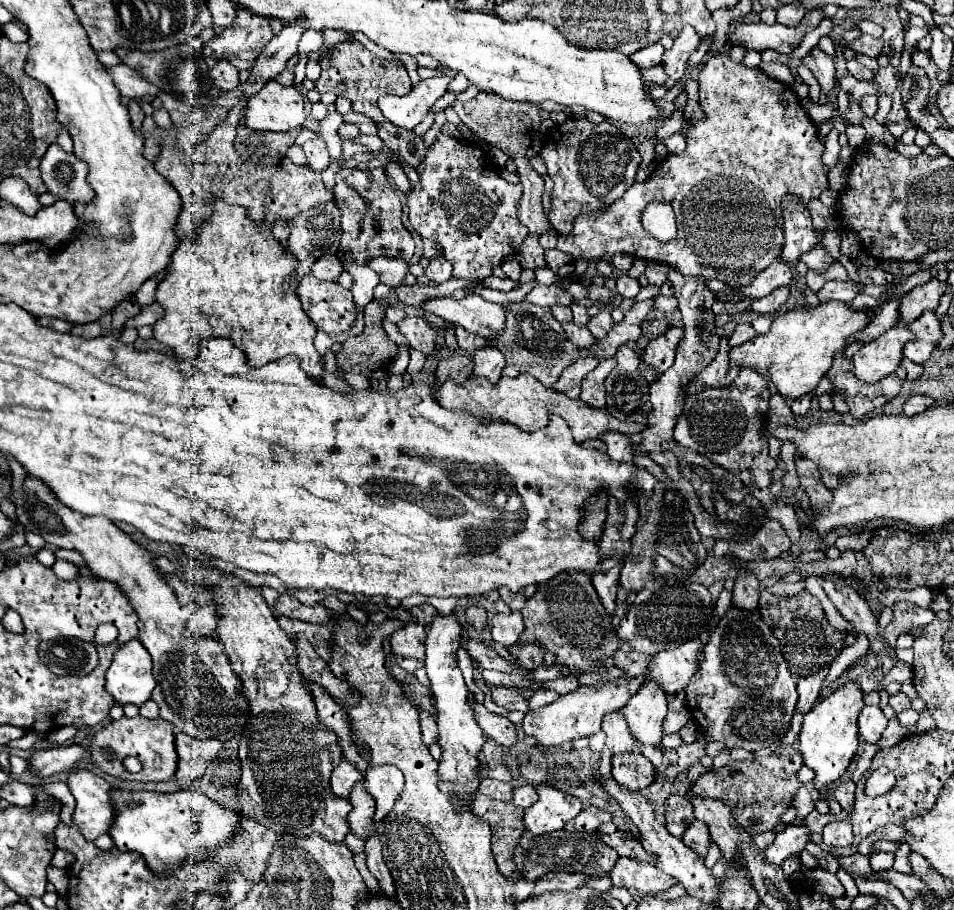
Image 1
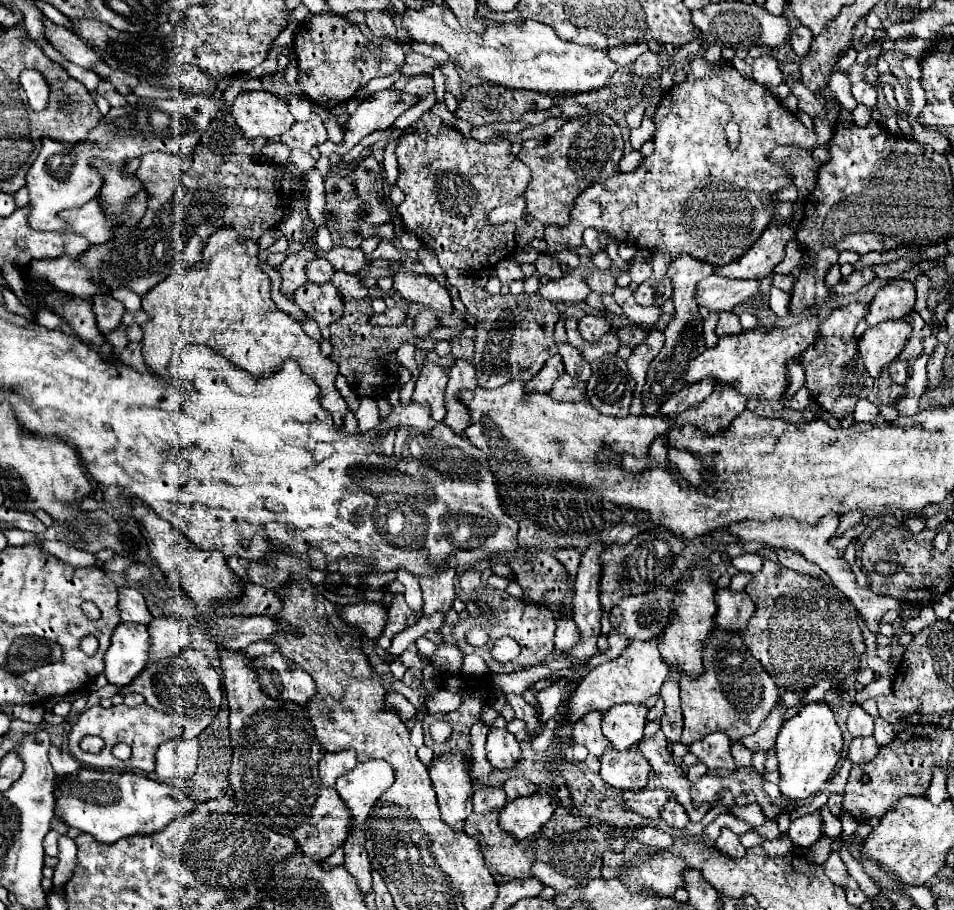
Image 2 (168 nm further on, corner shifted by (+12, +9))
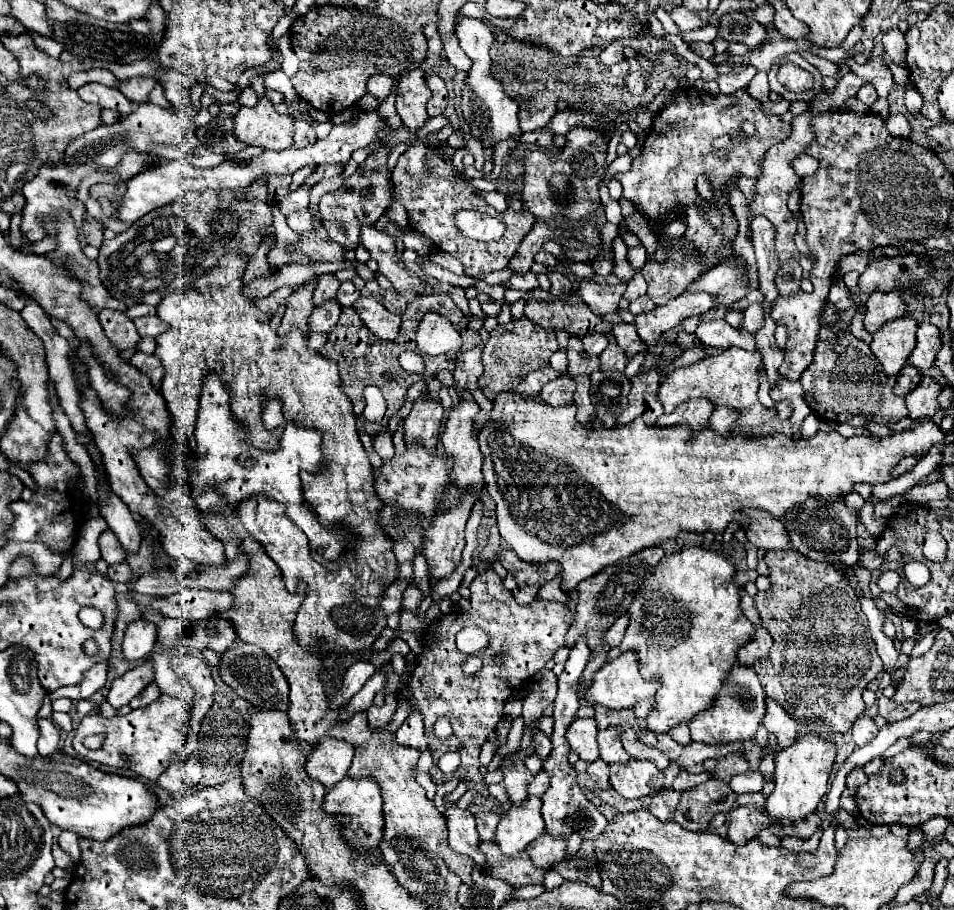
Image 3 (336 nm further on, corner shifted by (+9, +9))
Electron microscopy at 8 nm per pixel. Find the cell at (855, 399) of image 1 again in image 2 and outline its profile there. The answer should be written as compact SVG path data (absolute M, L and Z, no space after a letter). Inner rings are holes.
M850 303L846 307L834 309L830 317L824 323L820 323L818 341L802 353L802 367L806 369L806 389L810 391L818 407L832 413L838 419L852 415L858 399L868 399L874 405L894 405L906 393L906 389L900 385L878 383L880 379L872 379L866 373L862 359L858 357L854 327L860 319L864 319L866 309L868 305L864 303Z

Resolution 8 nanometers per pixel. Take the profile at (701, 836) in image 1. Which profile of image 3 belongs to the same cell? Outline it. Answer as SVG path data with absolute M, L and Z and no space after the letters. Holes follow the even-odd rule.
M663 789L659 791L651 803L649 803L649 811L659 819L659 821L669 821L671 813L675 813L677 805L679 805L679 797L681 793L675 789Z

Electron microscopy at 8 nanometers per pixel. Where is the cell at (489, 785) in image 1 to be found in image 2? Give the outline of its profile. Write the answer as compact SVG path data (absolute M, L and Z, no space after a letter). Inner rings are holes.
M482 787L474 793L474 813L502 811L506 805L506 793L498 787Z

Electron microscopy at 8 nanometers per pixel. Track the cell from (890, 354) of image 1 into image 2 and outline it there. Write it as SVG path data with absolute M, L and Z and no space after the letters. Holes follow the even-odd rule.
M884 321L876 327L868 327L864 335L858 339L860 357L864 359L866 371L872 377L878 377L882 369L886 369L904 349L910 339L912 327L904 321Z

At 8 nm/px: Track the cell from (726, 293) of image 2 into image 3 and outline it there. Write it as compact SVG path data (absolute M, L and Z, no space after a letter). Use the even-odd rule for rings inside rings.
M685 291L683 295L671 299L663 307L657 307L655 311L649 311L645 315L635 315L635 327L641 341L645 341L647 345L657 343L665 331L673 329L683 319L701 315L713 307L715 307L715 297L711 297L709 293Z

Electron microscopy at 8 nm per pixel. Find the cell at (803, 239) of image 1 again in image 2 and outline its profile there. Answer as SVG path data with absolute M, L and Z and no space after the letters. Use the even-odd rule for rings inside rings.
M788 221L780 225L768 225L760 239L736 261L716 269L718 275L728 279L764 279L784 259L784 245L796 237L796 229L790 229Z

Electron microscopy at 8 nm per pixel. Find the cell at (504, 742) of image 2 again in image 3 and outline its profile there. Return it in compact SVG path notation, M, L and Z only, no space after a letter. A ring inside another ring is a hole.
M501 759L501 771L503 771L503 783L505 783L505 789L507 789L507 795L511 799L511 803L519 805L527 799L527 785L531 781L531 773L529 769L525 767L525 761L519 759L519 761L511 761L511 759Z

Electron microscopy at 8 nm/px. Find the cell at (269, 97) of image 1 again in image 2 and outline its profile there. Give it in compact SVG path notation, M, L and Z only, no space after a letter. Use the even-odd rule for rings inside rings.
M266 91L240 93L232 105L232 117L248 139L274 139L294 125L288 103Z

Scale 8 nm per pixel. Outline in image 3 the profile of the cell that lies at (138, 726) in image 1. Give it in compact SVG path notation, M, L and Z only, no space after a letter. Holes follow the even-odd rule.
M161 695L157 701L145 705L143 709L135 709L127 715L119 715L113 719L105 719L97 713L83 717L77 727L73 747L81 757L87 757L103 765L111 765L111 767L129 767L137 775L157 781L157 777L169 767L171 755L183 747L187 729L189 729L189 705L171 695ZM97 733L105 737L103 747L97 751L89 751L83 745L83 739L89 735L97 735ZM121 755L127 755L129 759L123 761Z

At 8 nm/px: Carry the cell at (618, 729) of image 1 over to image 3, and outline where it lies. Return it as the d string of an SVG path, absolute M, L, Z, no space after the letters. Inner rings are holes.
M575 719L567 729L567 741L571 749L585 761L595 761L599 757L597 725L595 719Z

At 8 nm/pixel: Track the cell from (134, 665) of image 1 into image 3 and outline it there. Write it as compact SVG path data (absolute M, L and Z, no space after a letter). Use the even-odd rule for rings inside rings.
M137 619L127 625L123 637L123 655L129 661L139 661L149 655L155 647L157 639L157 625L147 619Z

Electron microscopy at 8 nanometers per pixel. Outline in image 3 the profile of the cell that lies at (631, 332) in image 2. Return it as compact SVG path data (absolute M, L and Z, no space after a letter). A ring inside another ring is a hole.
M611 341L607 349L601 353L601 369L619 369L623 371L629 363L629 357L625 351L617 345L617 341Z

